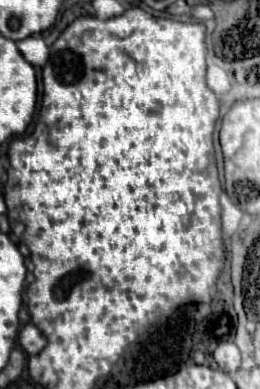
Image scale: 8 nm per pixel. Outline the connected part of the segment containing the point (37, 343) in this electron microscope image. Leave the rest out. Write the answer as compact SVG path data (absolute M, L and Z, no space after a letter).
M28 323L28 325L22 327L22 331L18 335L18 343L28 355L34 355L34 353L40 353L44 349L46 337L42 335L42 331L36 325Z

